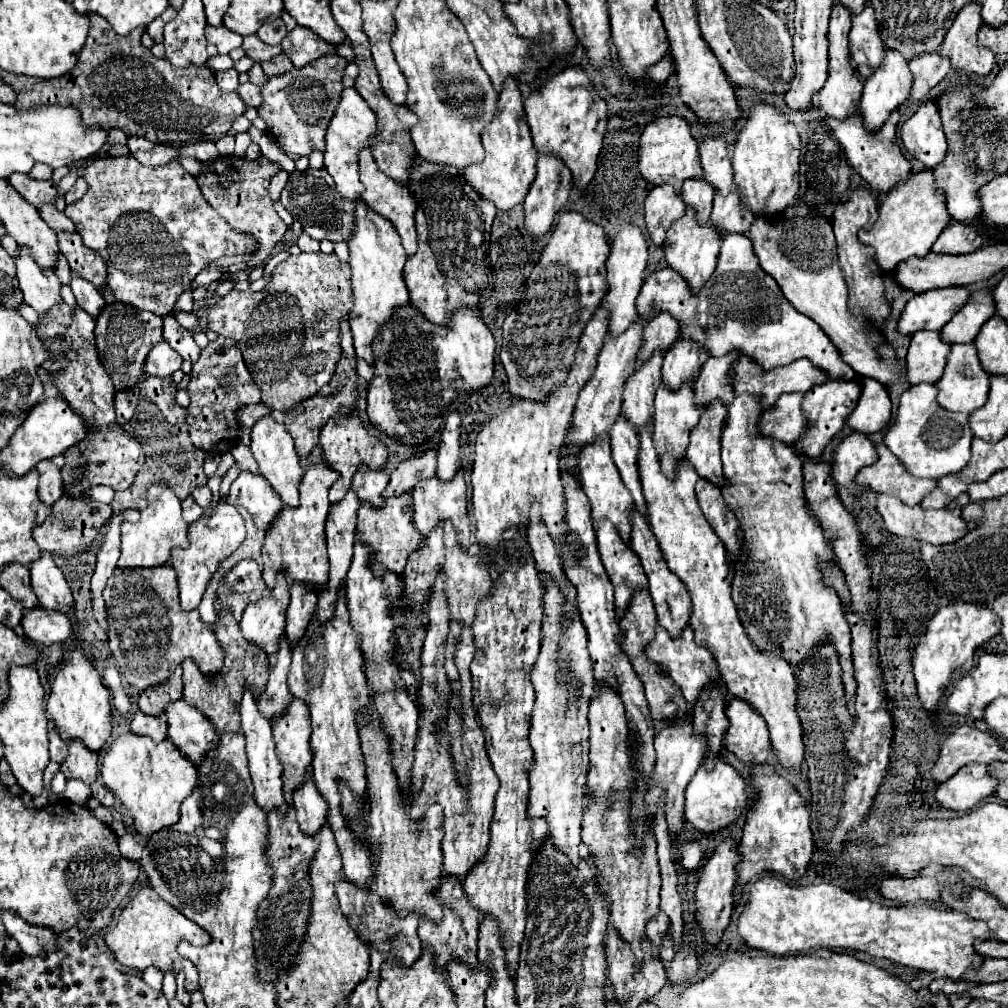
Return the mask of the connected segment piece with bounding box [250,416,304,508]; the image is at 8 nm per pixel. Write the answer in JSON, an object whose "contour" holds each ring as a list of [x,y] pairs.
{"contour":[[[270,416],[258,420],[252,428],[252,442],[250,442],[250,450],[252,450],[252,456],[256,458],[258,462],[258,468],[260,468],[260,474],[268,480],[268,484],[278,492],[278,496],[282,498],[284,504],[296,508],[298,506],[298,482],[300,482],[300,476],[304,474],[302,466],[300,466],[300,458],[296,456],[296,450],[294,450],[294,440],[292,436],[286,432],[284,424],[278,424],[274,422]]]}

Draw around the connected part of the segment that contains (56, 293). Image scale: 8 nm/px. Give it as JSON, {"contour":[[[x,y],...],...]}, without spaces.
{"contour":[[[20,248],[20,256],[14,262],[26,304],[32,306],[40,318],[44,318],[44,314],[48,314],[52,306],[62,302],[60,280],[52,270],[42,270],[24,248]]]}

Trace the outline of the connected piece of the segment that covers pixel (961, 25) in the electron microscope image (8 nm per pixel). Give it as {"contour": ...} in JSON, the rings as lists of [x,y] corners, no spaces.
{"contour":[[[976,2],[964,6],[950,26],[940,46],[940,54],[950,58],[950,64],[956,72],[986,78],[994,68],[994,54],[976,46],[976,34],[980,26],[980,6],[976,6]]]}

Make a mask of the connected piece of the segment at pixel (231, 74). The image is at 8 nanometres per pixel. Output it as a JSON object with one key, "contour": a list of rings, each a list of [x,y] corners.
{"contour":[[[232,68],[228,72],[216,72],[216,82],[220,86],[220,90],[226,90],[226,92],[234,92],[238,88],[238,72]]]}

